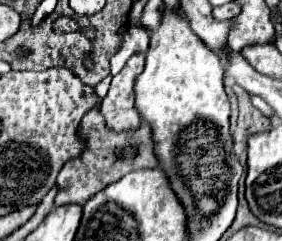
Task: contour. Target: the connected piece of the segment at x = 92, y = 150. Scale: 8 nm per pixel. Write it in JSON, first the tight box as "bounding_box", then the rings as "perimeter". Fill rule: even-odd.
{"bounding_box":[54,106,160,206],"perimeter":[[[96,106],[96,110],[90,110],[90,114],[84,114],[84,122],[80,122],[80,134],[84,134],[84,138],[88,138],[88,150],[84,150],[84,154],[80,154],[80,156],[68,160],[64,164],[64,168],[60,170],[60,174],[56,178],[58,194],[54,198],[54,204],[56,206],[84,204],[88,198],[92,198],[96,192],[100,192],[108,184],[120,180],[124,174],[134,172],[136,168],[140,170],[140,168],[160,166],[160,162],[154,154],[152,128],[148,128],[148,124],[144,120],[140,120],[140,124],[142,126],[138,126],[136,130],[112,134],[112,130],[108,130],[98,106]]]}

